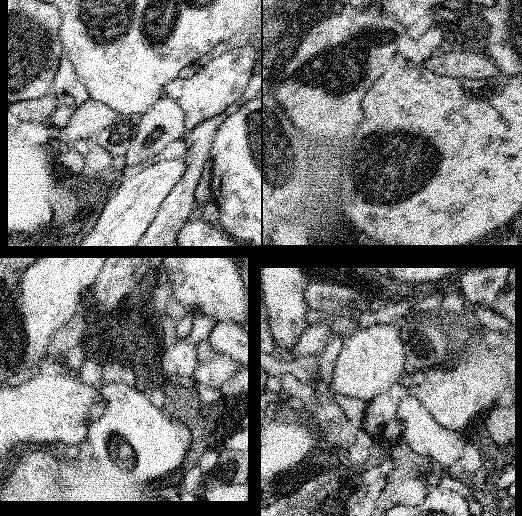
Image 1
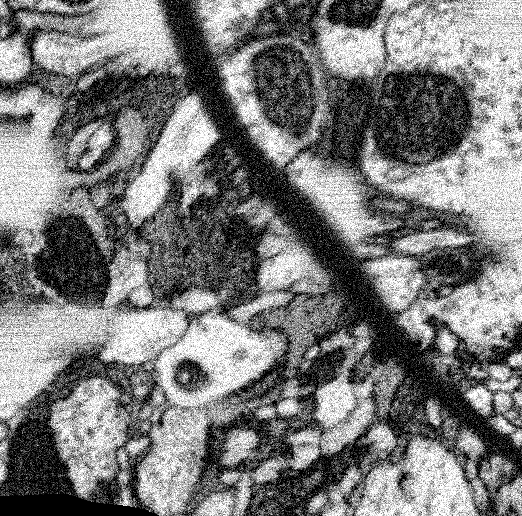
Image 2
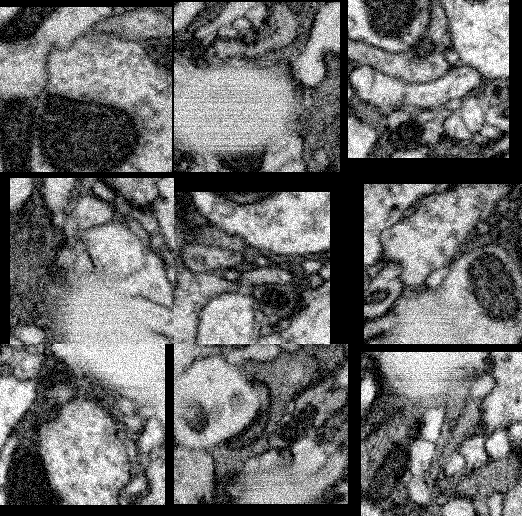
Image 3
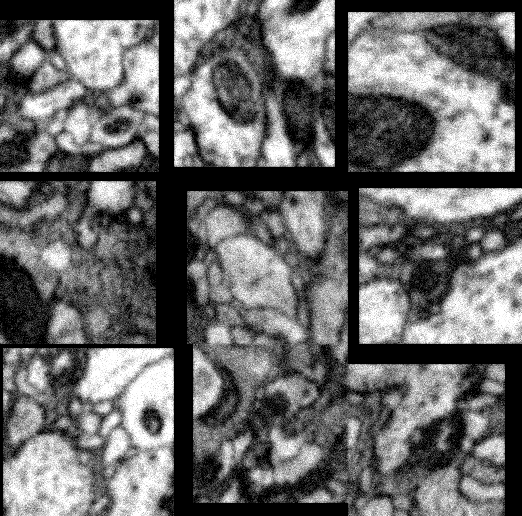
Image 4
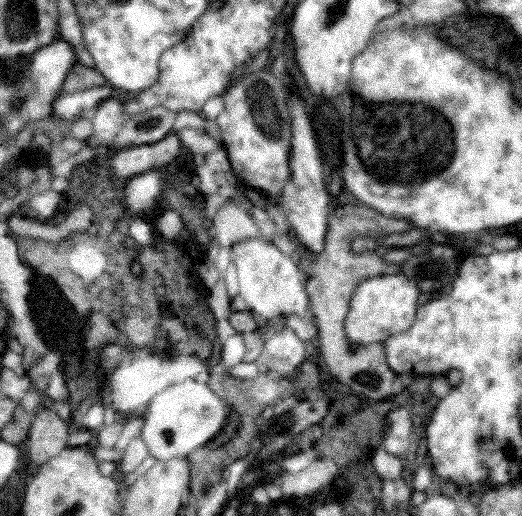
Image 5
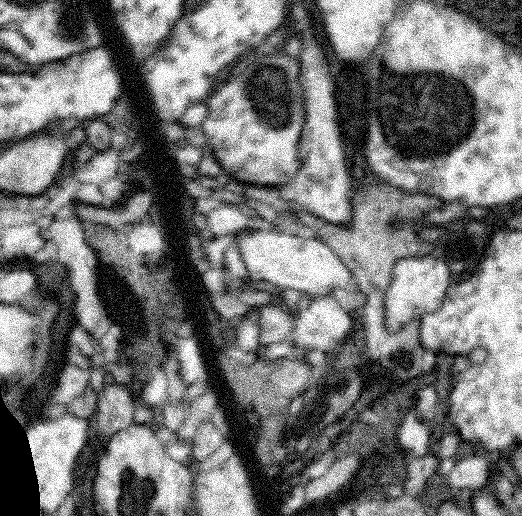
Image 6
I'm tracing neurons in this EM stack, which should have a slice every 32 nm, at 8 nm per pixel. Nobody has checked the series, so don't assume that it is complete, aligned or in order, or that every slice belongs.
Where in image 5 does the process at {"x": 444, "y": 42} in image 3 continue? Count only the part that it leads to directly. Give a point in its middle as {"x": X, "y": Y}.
{"x": 69, "y": 24}

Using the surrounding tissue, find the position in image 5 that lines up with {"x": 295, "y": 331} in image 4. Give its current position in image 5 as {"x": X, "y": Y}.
{"x": 303, "y": 328}

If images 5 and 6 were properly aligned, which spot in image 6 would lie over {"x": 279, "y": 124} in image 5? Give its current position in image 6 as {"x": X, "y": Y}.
{"x": 292, "y": 111}

